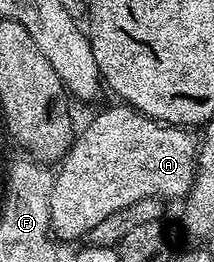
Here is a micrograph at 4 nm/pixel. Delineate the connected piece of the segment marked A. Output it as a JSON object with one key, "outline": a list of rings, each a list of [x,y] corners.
{"outline":[[[114,103],[108,109],[103,109],[87,126],[82,130],[78,130],[77,136],[71,143],[71,149],[63,160],[58,162],[57,172],[55,173],[55,182],[53,183],[53,191],[51,192],[51,198],[49,199],[49,215],[51,216],[51,231],[52,234],[60,242],[63,241],[75,241],[78,239],[86,238],[89,231],[93,231],[93,227],[97,227],[97,223],[101,223],[101,219],[107,218],[109,215],[113,215],[113,211],[121,211],[125,207],[129,207],[133,203],[137,203],[143,199],[149,199],[150,197],[159,199],[168,199],[167,197],[179,197],[179,199],[186,198],[187,192],[191,190],[191,185],[195,182],[195,167],[197,164],[197,137],[194,132],[188,131],[186,128],[178,125],[164,125],[161,121],[155,121],[151,117],[147,117],[141,111],[137,111],[131,105],[125,105],[122,103]]]}

